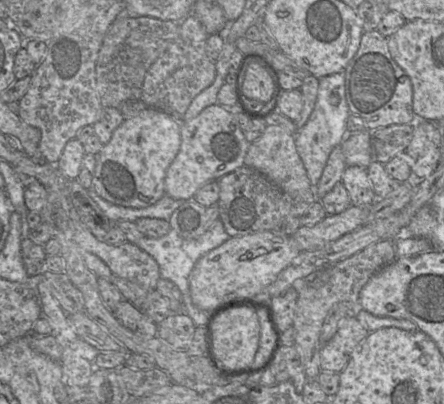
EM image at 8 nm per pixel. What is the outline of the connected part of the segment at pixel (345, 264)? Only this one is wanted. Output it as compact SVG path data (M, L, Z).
M383 240L293 283L292 287L298 294L293 322L296 331L295 347L304 366L307 380L317 380L321 372L320 351L323 344L320 342L320 333L328 312L338 303L360 304L359 294L365 284L374 274L396 259L394 240Z

